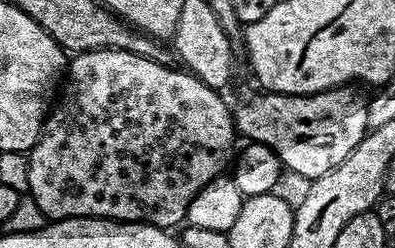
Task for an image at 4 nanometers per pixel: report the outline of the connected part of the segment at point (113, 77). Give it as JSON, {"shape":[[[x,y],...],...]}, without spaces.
{"shape":[[[87,50],[84,54],[74,55],[74,57],[66,63],[65,78],[67,74],[67,83],[65,83],[64,86],[62,83],[61,93],[58,95],[58,98],[60,97],[59,103],[57,103],[57,98],[54,105],[50,107],[49,113],[43,123],[43,130],[39,134],[39,139],[35,141],[35,146],[31,149],[31,151],[29,151],[29,157],[27,159],[29,197],[35,201],[37,208],[41,208],[41,212],[48,219],[62,220],[64,218],[110,218],[113,222],[148,222],[151,226],[175,228],[175,225],[177,225],[178,222],[182,223],[184,219],[186,219],[187,209],[193,200],[193,196],[197,196],[197,192],[201,192],[201,188],[205,188],[205,184],[209,184],[209,180],[220,177],[220,175],[228,169],[229,163],[233,158],[233,151],[231,152],[231,149],[235,146],[235,138],[237,139],[237,131],[233,121],[232,107],[230,105],[227,107],[226,104],[223,103],[224,95],[220,93],[220,91],[209,88],[205,84],[201,84],[201,80],[197,80],[197,76],[187,73],[187,71],[182,68],[176,68],[176,70],[174,70],[173,67],[167,65],[168,64],[164,64],[163,62],[154,62],[153,60],[149,60],[145,56],[137,56],[128,50]]]}

